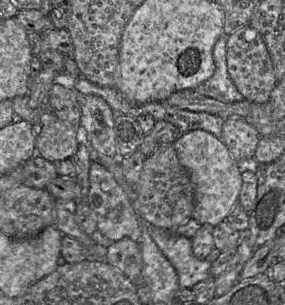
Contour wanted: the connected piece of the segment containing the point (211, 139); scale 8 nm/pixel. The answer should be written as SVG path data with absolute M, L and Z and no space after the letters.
M196 129L183 133L173 143L181 165L188 171L194 189L192 217L201 225L212 227L224 221L238 202L242 186L241 173L244 165L239 164L226 145L210 132Z

